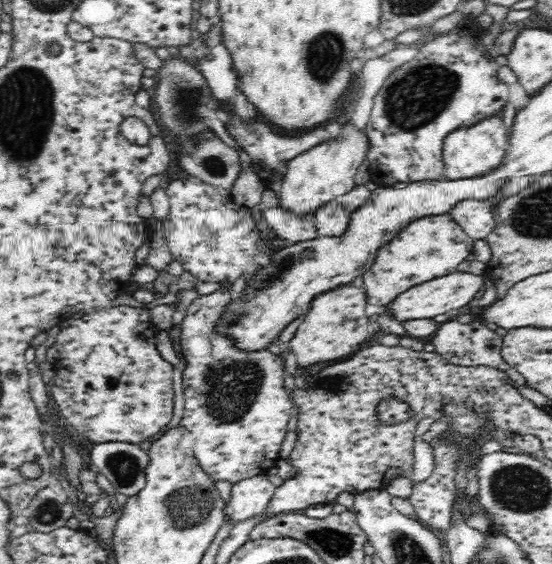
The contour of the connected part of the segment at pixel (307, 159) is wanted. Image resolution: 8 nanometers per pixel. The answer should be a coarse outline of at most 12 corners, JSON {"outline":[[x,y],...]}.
{"outline":[[353,123],[285,165],[281,208],[314,213],[351,192],[370,149]]}

